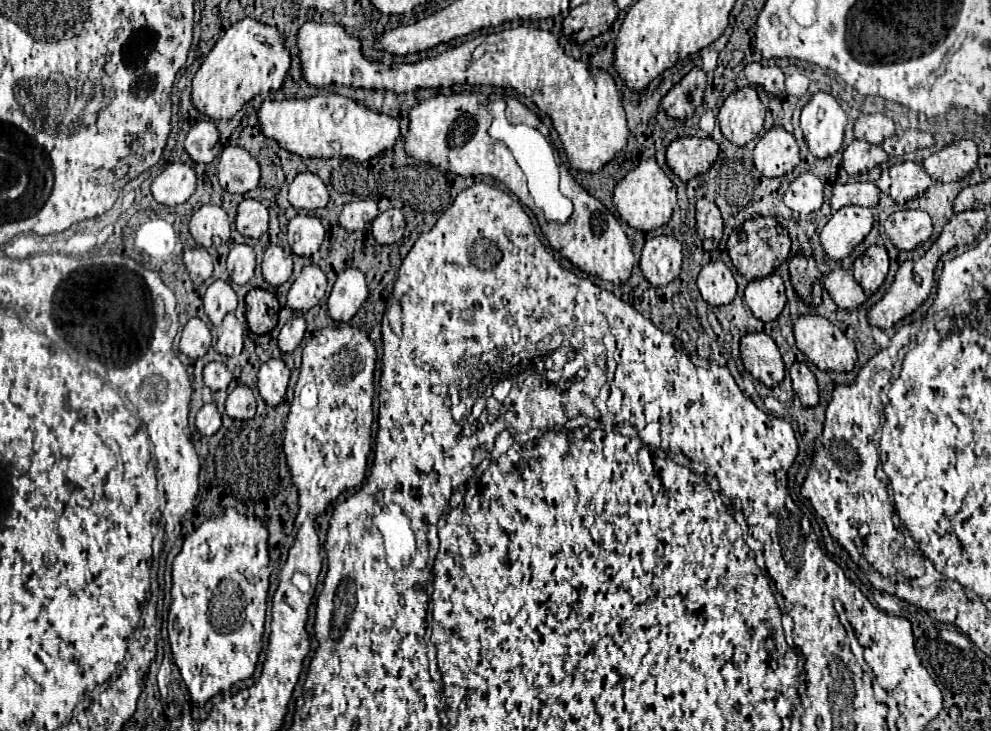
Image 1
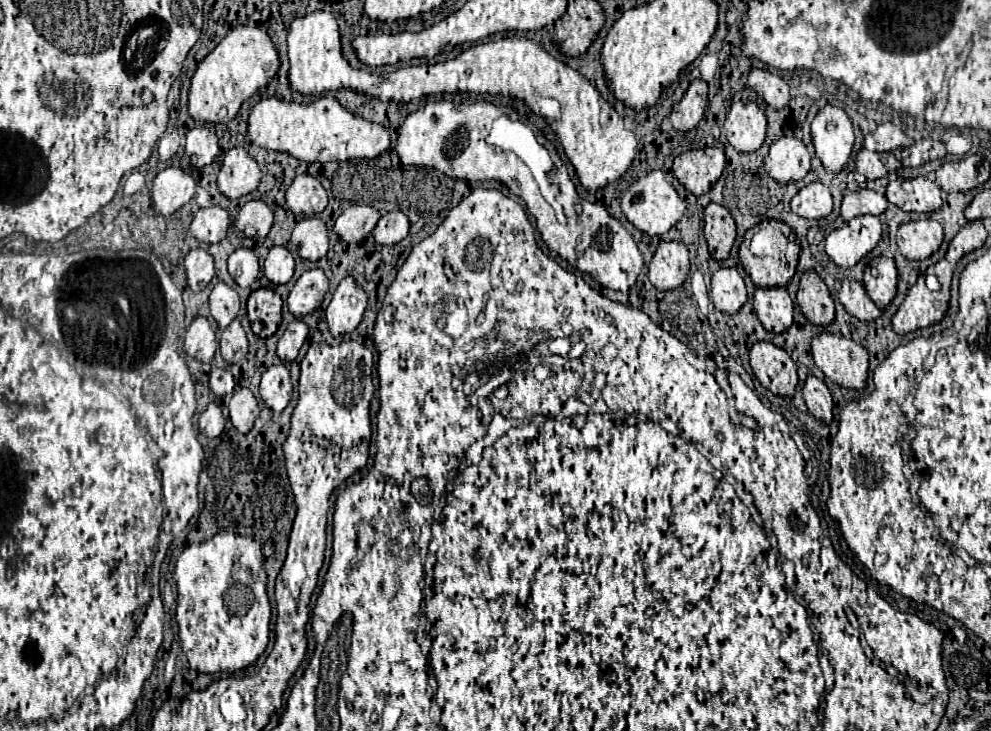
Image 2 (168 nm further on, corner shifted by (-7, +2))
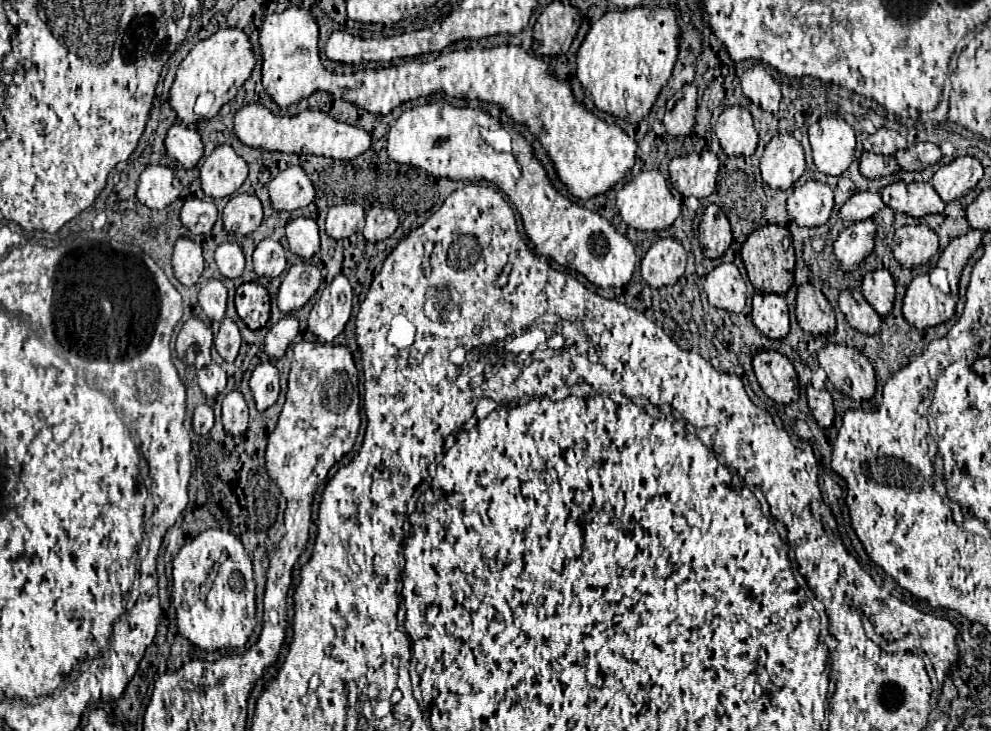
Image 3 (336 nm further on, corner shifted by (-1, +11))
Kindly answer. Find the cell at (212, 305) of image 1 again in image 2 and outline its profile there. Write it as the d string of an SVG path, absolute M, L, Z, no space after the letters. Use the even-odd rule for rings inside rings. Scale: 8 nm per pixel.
M217 283L209 295L209 309L213 319L217 321L219 329L229 327L229 323L237 317L239 313L239 293L237 289Z

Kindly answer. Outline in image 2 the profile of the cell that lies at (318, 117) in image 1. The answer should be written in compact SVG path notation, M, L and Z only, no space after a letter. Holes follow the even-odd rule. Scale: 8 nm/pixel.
M263 97L249 115L249 137L253 145L273 151L285 151L291 157L307 163L375 159L389 147L391 141L391 133L387 127L351 113L335 97L319 97L313 103Z

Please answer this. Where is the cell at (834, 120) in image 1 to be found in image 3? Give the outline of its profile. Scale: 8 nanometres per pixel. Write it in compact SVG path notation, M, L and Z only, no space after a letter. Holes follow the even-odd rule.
M837 114L821 118L809 128L813 162L821 174L841 176L855 154L855 132Z

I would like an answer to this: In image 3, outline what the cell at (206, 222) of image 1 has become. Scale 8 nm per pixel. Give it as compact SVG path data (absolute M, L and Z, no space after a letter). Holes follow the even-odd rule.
M185 200L179 212L179 220L193 234L207 234L217 220L217 208L209 200Z

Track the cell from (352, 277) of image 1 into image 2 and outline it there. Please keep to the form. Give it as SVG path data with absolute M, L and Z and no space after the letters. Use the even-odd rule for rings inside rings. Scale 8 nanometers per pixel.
M351 275L345 277L339 283L337 291L333 293L333 299L325 311L329 331L335 337L351 333L361 323L365 307L367 307L367 293L355 283Z

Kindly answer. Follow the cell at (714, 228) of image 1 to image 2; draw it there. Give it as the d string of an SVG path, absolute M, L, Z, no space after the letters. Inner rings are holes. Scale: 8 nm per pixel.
M717 203L705 207L705 239L709 243L709 253L713 259L723 261L729 257L729 251L735 241L735 221L731 213Z

